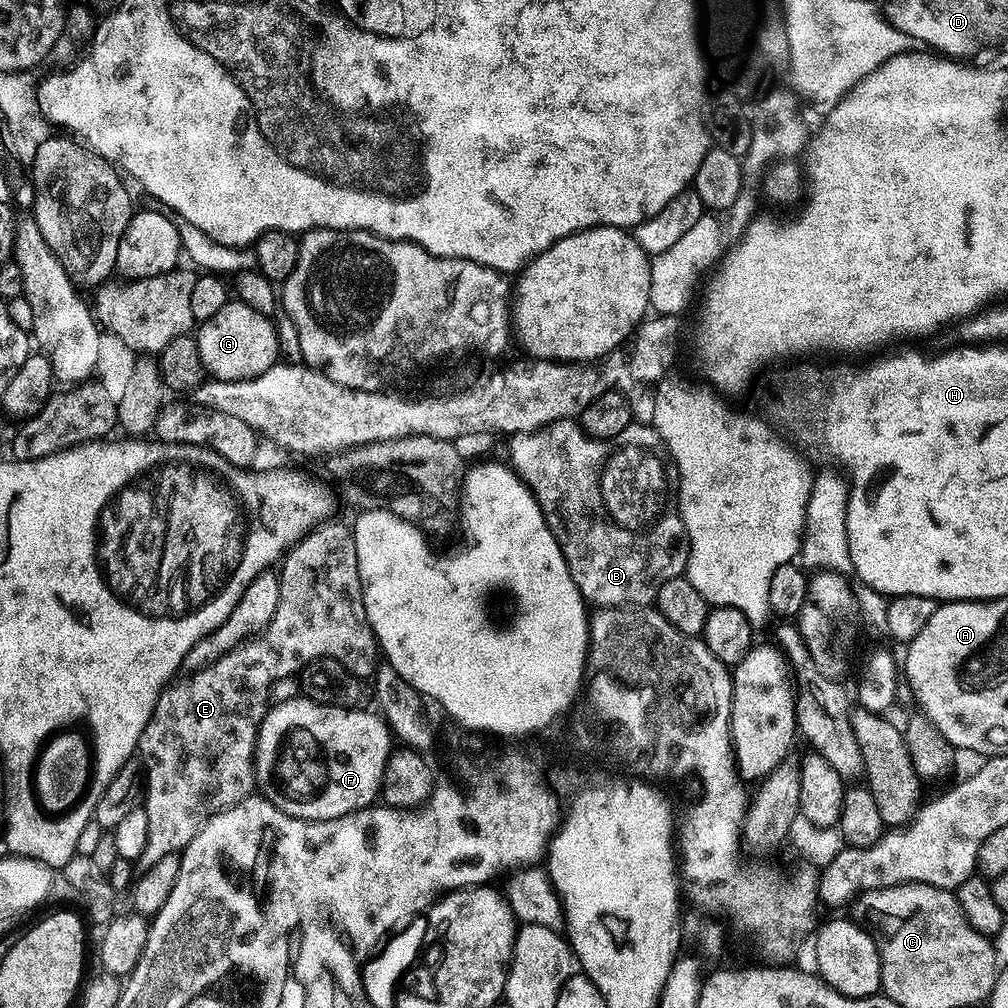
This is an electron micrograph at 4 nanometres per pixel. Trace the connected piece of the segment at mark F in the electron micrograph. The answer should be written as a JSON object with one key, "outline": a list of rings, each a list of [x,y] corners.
{"outline":[[[297,694],[293,700],[282,700],[273,703],[264,721],[260,723],[260,729],[256,731],[256,753],[254,755],[254,784],[259,795],[271,802],[275,808],[280,808],[286,814],[290,814],[299,820],[333,820],[342,818],[351,812],[361,812],[363,808],[371,808],[377,803],[380,796],[380,782],[384,776],[385,762],[394,747],[394,737],[385,721],[375,711],[349,710],[338,706],[326,706],[313,700],[306,699],[302,694]]]}

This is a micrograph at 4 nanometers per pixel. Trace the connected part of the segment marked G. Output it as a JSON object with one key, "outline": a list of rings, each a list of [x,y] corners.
{"outline":[[[239,302],[222,306],[214,318],[203,321],[195,329],[194,335],[205,369],[218,380],[252,380],[270,370],[282,352],[275,323],[258,314],[258,310]]]}

